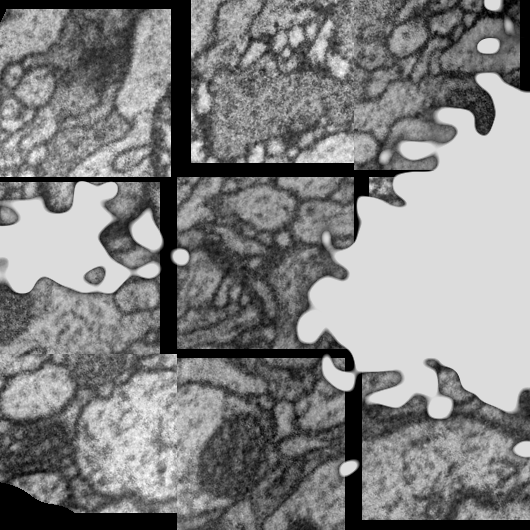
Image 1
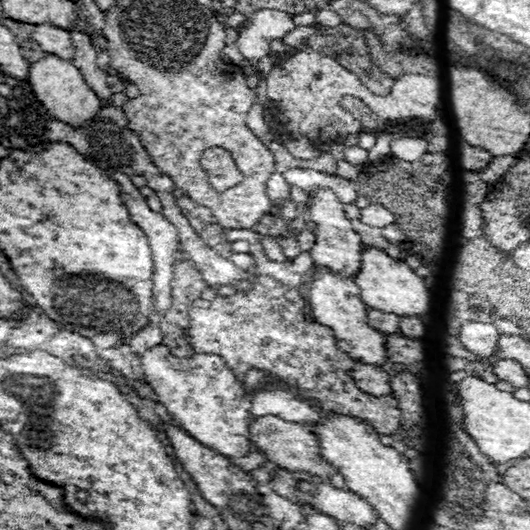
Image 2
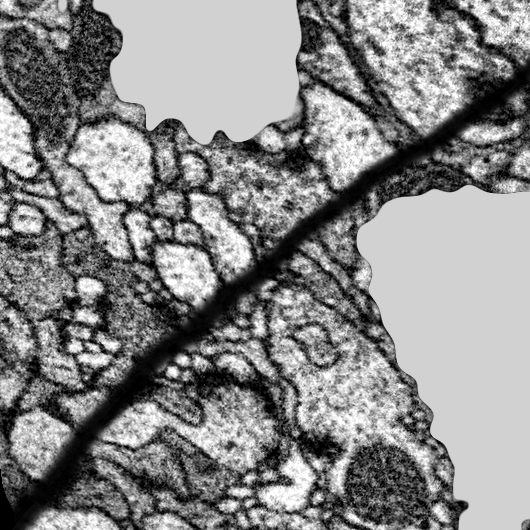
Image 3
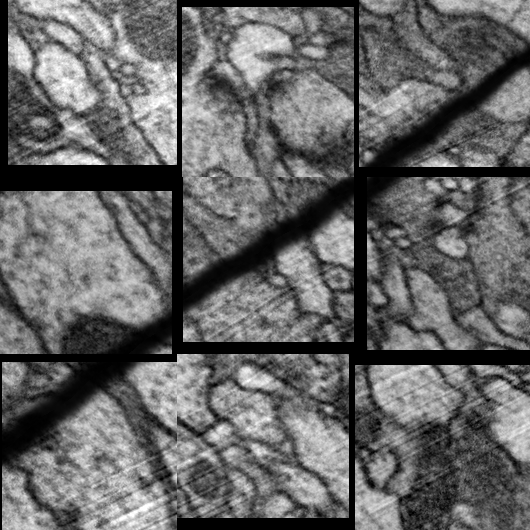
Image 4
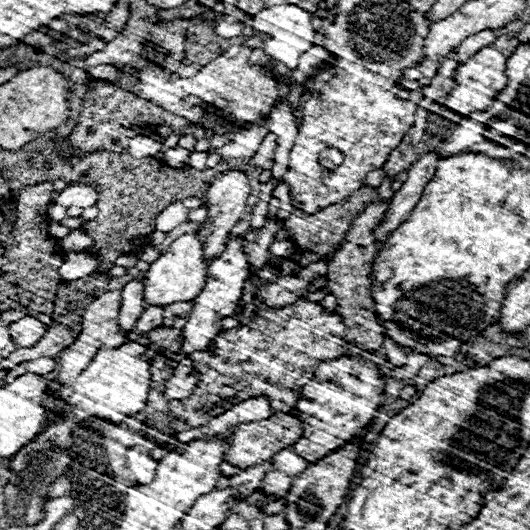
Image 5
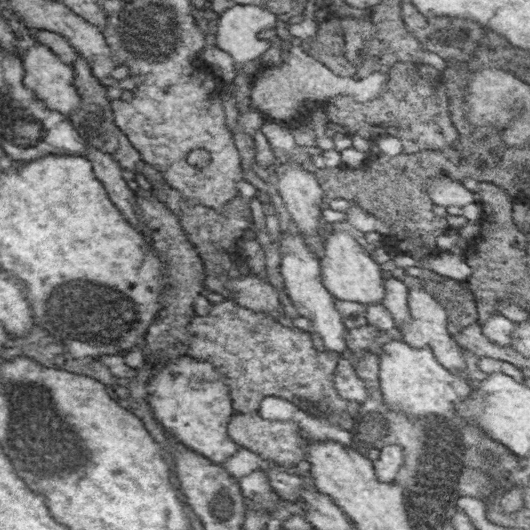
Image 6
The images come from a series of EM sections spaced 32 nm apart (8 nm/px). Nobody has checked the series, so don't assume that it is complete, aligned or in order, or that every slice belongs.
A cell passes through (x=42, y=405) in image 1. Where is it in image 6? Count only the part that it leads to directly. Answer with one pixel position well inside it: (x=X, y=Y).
(x=53, y=82)

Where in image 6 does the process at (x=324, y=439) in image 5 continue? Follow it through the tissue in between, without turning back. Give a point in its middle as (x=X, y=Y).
(x=193, y=402)

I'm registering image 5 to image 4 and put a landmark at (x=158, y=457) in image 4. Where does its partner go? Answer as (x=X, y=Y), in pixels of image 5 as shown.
(x=358, y=466)

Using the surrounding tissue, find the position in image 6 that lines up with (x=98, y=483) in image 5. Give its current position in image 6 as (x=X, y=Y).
(x=431, y=483)

